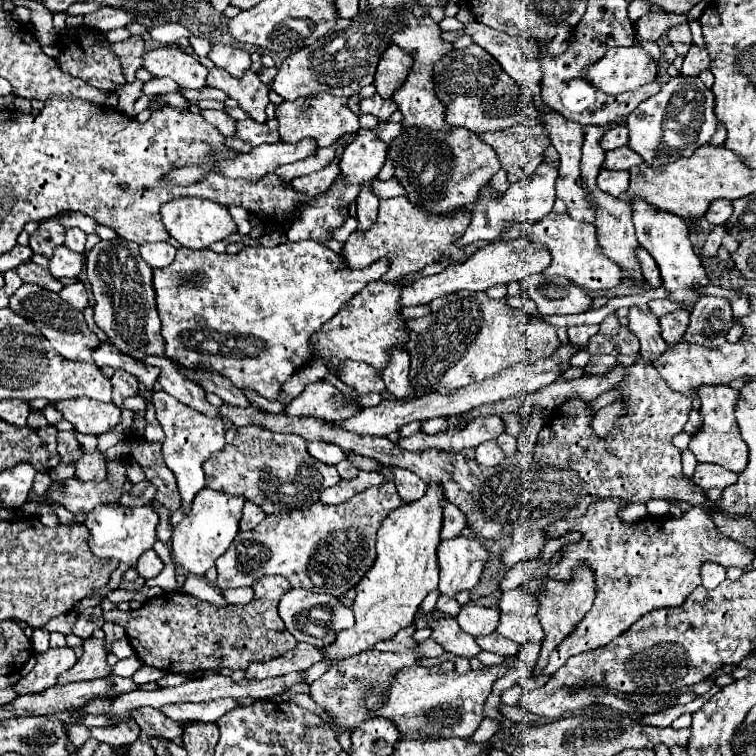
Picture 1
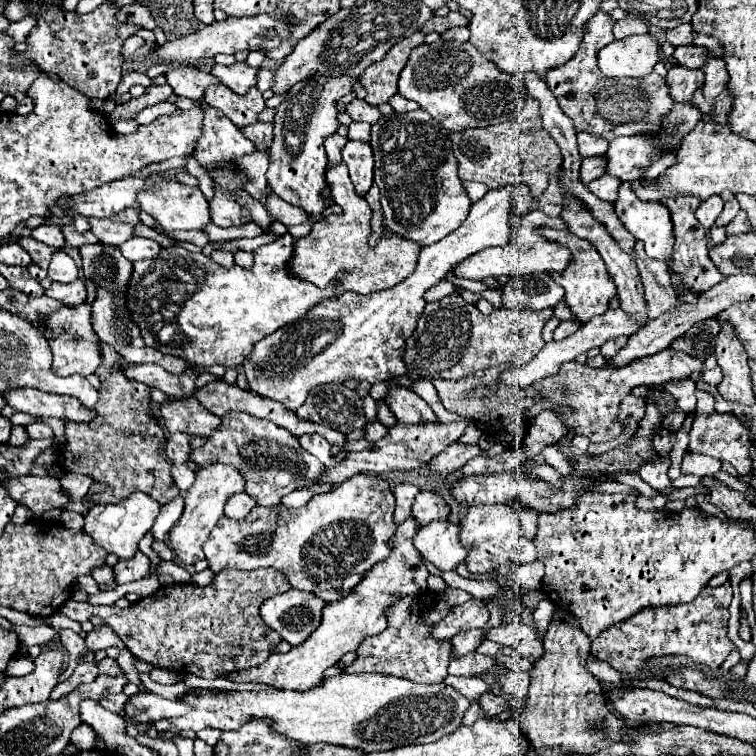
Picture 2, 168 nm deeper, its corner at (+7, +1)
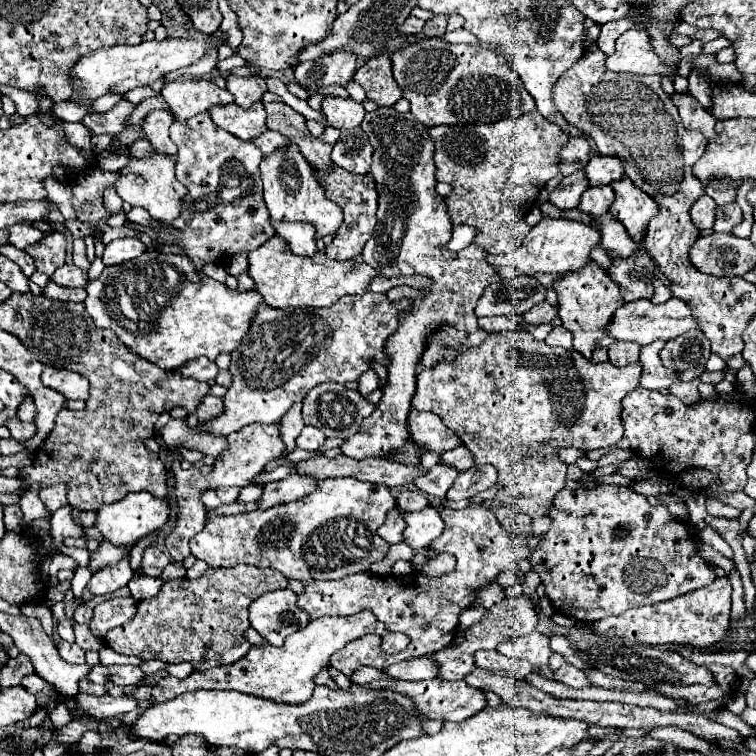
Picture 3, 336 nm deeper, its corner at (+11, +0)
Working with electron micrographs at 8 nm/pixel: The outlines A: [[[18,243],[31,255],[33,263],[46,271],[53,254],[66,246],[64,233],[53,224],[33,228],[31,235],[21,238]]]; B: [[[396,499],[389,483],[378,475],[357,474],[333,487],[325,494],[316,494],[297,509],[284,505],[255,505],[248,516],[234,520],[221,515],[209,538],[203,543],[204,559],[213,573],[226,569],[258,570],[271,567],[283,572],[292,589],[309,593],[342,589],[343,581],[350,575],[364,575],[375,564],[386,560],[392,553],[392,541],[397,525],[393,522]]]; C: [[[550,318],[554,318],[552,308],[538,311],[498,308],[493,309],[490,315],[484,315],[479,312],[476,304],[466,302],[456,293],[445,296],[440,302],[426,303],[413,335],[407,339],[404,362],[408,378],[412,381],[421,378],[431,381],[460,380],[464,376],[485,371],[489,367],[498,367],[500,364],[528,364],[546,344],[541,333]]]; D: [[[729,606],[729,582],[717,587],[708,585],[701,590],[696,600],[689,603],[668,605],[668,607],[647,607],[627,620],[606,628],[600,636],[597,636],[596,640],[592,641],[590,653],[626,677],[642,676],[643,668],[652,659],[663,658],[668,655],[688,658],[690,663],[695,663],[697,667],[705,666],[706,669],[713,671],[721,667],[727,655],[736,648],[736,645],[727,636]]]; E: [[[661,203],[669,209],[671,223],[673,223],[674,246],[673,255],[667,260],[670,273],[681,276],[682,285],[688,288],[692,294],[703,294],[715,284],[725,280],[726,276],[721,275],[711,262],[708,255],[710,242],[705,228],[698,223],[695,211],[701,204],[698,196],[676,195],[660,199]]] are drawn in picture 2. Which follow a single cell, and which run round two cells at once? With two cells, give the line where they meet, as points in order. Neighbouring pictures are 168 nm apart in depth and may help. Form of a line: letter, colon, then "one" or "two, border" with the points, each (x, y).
A: two, border (30, 236), (44, 243), (58, 249)
B: one
C: one
D: one
E: one

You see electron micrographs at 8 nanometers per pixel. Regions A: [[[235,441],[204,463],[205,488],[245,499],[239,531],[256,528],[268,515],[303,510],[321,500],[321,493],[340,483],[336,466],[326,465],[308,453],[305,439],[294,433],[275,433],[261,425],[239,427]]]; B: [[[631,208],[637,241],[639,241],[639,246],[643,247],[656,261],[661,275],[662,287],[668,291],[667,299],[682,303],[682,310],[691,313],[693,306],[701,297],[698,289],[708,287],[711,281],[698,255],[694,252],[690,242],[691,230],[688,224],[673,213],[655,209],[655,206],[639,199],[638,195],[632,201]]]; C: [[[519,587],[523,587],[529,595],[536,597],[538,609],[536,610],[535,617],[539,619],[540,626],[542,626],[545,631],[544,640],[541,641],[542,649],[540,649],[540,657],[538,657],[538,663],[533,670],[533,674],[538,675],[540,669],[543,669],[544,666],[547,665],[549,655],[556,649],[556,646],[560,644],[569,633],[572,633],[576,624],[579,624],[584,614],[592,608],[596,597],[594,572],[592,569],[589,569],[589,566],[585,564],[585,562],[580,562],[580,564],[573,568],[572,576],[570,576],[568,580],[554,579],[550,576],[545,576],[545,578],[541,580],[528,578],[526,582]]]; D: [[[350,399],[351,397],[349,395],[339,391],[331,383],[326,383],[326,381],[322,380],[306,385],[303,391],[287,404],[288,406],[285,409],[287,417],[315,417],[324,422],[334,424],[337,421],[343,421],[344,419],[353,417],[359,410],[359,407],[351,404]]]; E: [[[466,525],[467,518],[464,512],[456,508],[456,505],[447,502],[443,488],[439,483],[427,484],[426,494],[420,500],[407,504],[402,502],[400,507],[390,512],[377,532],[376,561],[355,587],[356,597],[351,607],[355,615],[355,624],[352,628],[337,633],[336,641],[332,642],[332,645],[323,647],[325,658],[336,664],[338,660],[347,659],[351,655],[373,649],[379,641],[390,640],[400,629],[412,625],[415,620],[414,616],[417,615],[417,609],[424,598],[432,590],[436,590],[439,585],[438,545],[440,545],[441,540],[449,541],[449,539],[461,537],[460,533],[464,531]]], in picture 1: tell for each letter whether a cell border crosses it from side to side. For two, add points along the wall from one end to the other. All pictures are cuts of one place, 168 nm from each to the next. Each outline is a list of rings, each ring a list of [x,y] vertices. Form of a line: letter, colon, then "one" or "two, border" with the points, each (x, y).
A: two, border (245, 502), (251, 501), (255, 503), (267, 515)
B: one
C: one
D: one
E: two, border (446, 501), (442, 506), (441, 539)

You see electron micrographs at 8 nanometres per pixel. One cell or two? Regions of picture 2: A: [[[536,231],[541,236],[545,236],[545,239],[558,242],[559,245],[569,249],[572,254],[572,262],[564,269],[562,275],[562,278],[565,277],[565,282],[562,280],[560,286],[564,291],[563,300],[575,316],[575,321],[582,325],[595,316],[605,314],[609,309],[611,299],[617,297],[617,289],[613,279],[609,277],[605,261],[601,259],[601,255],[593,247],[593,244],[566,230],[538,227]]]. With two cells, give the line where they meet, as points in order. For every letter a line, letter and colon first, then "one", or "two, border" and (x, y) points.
A: one

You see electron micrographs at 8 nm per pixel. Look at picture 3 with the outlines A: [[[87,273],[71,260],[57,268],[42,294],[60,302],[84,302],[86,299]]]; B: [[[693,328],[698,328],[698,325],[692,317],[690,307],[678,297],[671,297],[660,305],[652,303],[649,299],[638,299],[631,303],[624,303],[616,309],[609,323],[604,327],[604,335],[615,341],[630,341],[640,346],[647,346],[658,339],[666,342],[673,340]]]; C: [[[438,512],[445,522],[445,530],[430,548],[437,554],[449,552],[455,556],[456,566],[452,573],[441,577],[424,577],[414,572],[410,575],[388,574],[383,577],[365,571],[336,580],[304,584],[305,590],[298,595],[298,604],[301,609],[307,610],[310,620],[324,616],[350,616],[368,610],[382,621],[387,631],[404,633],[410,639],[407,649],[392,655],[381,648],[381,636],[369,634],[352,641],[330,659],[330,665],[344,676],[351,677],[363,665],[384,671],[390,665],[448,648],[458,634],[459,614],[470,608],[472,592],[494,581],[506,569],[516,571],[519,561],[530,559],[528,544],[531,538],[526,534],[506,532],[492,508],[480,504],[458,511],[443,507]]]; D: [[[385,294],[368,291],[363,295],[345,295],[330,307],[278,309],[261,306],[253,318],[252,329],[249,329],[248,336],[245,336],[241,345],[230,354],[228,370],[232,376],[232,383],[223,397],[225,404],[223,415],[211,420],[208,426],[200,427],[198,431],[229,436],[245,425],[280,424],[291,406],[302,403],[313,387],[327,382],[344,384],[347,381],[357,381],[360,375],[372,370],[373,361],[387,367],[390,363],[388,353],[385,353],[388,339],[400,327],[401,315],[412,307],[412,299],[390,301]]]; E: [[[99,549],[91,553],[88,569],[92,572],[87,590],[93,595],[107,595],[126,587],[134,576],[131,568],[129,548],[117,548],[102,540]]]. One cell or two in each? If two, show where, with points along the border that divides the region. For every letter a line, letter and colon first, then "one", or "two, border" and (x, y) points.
A: two, border (50, 280), (65, 286), (85, 288)
B: one
C: one
D: one
E: two, border (127, 556), (123, 556), (113, 564), (106, 564), (92, 572)

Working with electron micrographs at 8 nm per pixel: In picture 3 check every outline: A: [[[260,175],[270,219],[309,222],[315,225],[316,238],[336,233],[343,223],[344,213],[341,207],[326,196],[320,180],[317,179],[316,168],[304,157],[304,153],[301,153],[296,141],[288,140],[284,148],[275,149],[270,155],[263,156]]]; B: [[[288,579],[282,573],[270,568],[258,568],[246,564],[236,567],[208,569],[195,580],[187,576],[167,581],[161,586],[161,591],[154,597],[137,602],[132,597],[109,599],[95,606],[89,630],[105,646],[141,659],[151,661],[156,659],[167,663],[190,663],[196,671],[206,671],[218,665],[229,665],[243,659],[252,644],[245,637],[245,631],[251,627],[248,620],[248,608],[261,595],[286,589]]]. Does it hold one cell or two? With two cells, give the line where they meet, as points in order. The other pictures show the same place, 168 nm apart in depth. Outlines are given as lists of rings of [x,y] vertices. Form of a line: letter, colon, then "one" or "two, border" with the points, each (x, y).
A: one
B: two, border (138, 602), (135, 614), (126, 622), (111, 628), (104, 635), (104, 641)

